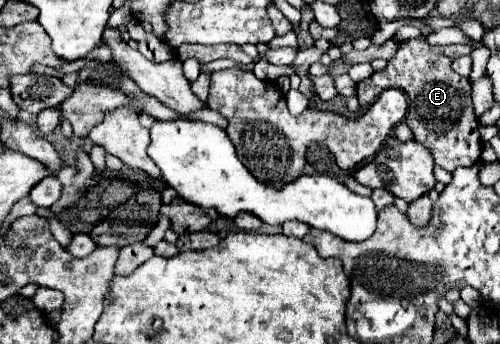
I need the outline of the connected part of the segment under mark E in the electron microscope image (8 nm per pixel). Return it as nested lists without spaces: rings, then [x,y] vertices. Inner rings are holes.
[[[424,37],[408,39],[394,57],[388,59],[388,65],[382,71],[372,73],[356,85],[356,97],[362,107],[370,107],[382,91],[392,87],[408,95],[406,123],[412,129],[414,139],[432,151],[436,165],[452,173],[458,167],[472,167],[480,161],[482,137],[478,133],[478,117],[472,111],[470,81],[454,73],[450,57],[436,53]]]

